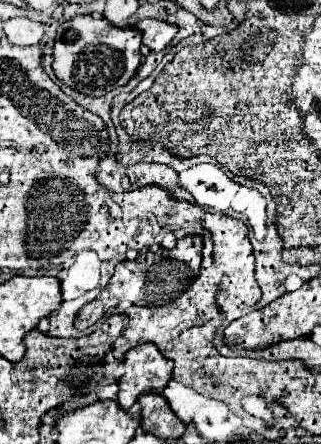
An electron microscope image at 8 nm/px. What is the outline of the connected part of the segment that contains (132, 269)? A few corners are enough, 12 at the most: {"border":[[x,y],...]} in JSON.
{"border":[[200,235],[158,259],[120,263],[74,325],[92,327],[120,301],[174,301],[198,277]]}

